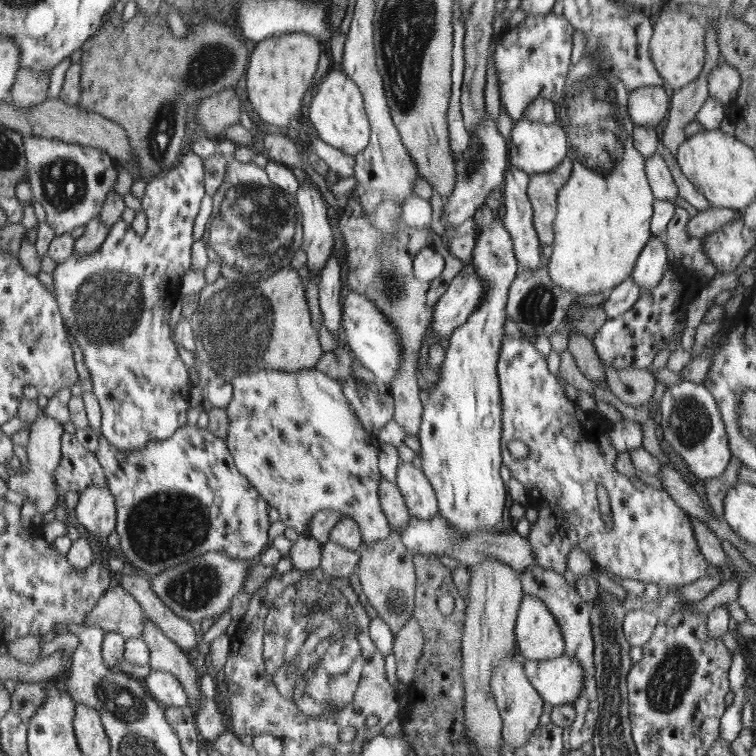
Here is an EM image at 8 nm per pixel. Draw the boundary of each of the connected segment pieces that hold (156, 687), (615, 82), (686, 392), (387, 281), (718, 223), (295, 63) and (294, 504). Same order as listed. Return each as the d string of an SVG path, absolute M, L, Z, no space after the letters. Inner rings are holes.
M152 670L144 679L148 692L156 702L164 702L165 706L183 708L186 704L186 693L183 683L168 671Z
M587 50L576 62L572 69L572 86L568 86L568 94L562 98L557 104L560 113L560 121L563 129L566 131L568 140L568 150L566 156L572 160L572 174L566 185L559 190L558 198L558 216L555 217L555 242L552 250L552 257L549 260L547 270L551 272L553 282L556 286L560 286L564 291L576 293L577 295L593 295L594 293L609 293L616 286L628 279L631 272L635 269L635 263L639 261L639 255L648 246L648 242L652 240L654 234L651 232L651 218L653 215L653 204L656 202L655 191L652 190L651 182L648 181L647 160L638 150L635 145L635 128L636 123L632 122L630 100L631 91L624 86L624 81L620 81L618 75L614 75L612 69L600 69L600 58L604 58L604 53L597 53L597 50Z
M684 381L667 387L658 412L660 412L658 423L662 428L664 440L678 456L682 456L688 470L700 482L707 483L727 470L727 466L734 459L731 443L728 442L727 427L720 418L720 408L715 396L703 384Z
M348 194L343 201L343 212L340 213L340 230L344 235L346 245L346 284L354 293L370 298L371 302L379 308L389 322L398 331L398 342L402 346L402 363L400 369L391 381L390 394L395 400L395 412L393 419L404 427L406 436L418 436L423 420L424 398L421 393L420 380L417 373L417 361L419 350L422 348L422 340L427 335L431 325L432 314L440 297L446 293L448 286L463 270L464 259L455 257L440 242L439 236L432 229L418 229L408 226L402 219L396 219L394 233L384 233L378 227L372 225L368 214L364 213L364 207L356 197ZM425 247L436 247L446 260L446 270L439 278L431 283L422 283L413 274L414 258Z
M708 207L706 210L698 211L697 214L688 221L686 232L690 236L696 236L703 239L710 232L722 227L724 223L736 219L743 218L744 212L730 208Z
M306 33L272 36L256 45L248 63L245 89L262 123L288 128L290 120L296 118L302 108L302 98L312 82L312 76L318 70L320 54L322 54L320 42L316 37Z
M316 368L300 369L297 371L264 370L260 369L253 374L238 375L231 383L233 387L233 398L226 406L227 417L230 419L230 432L225 438L227 446L234 455L235 466L247 477L248 482L256 487L256 490L267 499L268 504L278 512L279 520L286 527L294 529L300 536L308 537L311 533L311 518L320 510L330 509L342 513L342 516L350 516L358 525L361 531L362 542L366 545L391 536L392 529L387 520L387 515L383 512L382 500L379 496L380 472L378 472L378 442L370 436L370 432L358 422L358 415L349 404L343 394L343 388L349 384L347 381L332 379L324 375Z

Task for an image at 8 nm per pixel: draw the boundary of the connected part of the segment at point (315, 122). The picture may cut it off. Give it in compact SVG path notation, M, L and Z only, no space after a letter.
M331 67L323 82L316 86L306 110L306 116L309 117L320 143L333 146L352 156L366 149L370 140L370 124L358 87L346 73L338 72L338 67Z

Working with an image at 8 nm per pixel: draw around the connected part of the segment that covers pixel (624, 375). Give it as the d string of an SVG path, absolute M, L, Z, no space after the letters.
M606 366L604 371L607 375L607 387L616 397L637 408L647 407L657 385L650 369L631 367L625 370Z

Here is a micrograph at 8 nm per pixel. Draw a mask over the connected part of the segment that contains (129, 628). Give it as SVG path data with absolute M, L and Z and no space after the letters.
M115 582L82 624L99 626L106 633L117 632L126 640L142 638L144 612L136 598Z

